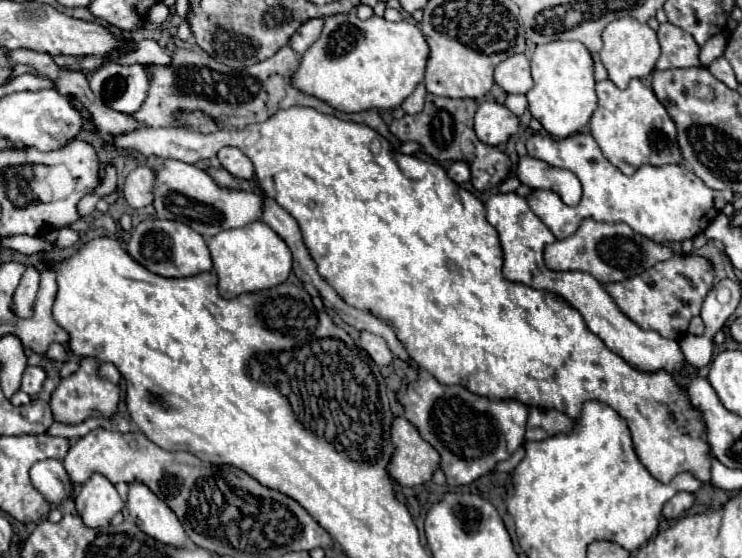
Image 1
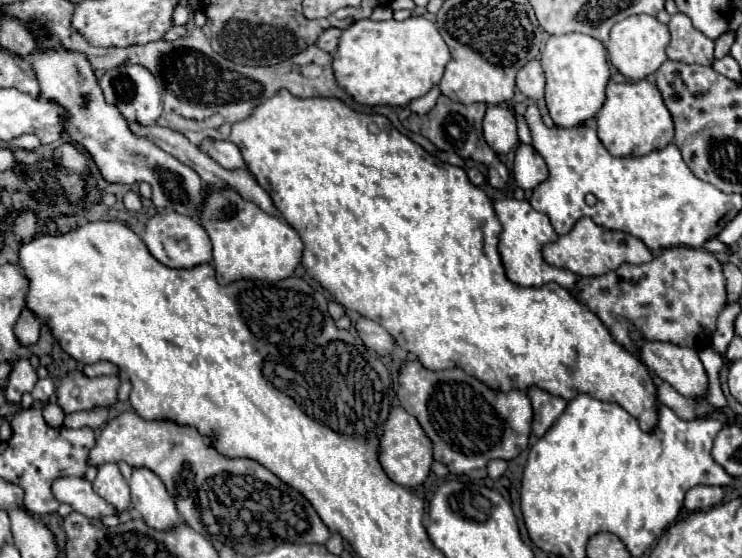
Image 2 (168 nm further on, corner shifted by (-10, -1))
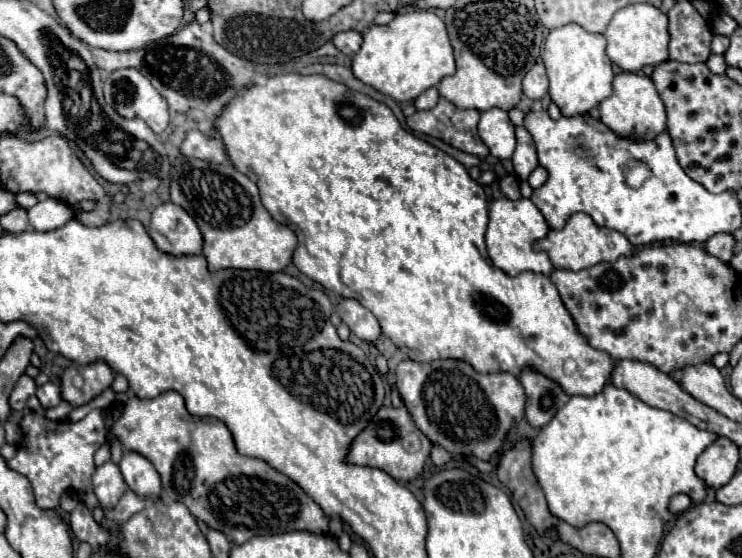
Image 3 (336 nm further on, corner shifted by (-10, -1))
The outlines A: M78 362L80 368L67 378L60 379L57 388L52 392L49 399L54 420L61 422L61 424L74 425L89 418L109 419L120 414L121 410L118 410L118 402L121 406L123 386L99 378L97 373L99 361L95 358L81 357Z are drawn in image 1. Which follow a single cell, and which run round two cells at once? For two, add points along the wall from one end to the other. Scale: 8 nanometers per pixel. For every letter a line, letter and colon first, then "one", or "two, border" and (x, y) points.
A: one

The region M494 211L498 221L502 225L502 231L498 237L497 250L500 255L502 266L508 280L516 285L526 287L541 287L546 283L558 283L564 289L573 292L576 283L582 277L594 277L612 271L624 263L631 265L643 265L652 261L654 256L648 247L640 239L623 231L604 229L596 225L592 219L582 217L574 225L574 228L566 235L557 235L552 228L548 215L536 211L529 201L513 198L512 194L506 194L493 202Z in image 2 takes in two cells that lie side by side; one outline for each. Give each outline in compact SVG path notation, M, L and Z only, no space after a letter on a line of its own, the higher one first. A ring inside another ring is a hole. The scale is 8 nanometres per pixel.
M506 194L499 200L495 200L493 206L496 217L502 225L497 250L508 280L526 287L541 287L546 283L554 282L573 292L580 277L574 275L572 271L550 265L542 255L544 245L553 243L559 237L552 228L548 215L536 211L529 201L513 198L512 194Z
M582 217L566 235L559 235L553 243L547 243L542 255L550 265L572 271L577 277L594 277L612 271L624 263L643 265L654 256L640 239L623 231L604 229L592 219Z

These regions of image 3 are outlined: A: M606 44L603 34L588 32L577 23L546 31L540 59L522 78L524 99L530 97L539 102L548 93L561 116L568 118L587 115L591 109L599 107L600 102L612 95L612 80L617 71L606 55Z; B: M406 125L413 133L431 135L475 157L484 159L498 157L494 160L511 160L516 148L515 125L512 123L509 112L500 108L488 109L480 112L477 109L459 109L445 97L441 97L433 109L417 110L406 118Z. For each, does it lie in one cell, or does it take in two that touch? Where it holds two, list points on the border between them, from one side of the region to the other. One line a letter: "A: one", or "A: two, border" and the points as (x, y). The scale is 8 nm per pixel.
A: two, border (540, 58), (543, 62), (548, 82), (548, 92)
B: two, border (481, 112), (475, 128), (479, 138), (488, 149), (490, 156)

